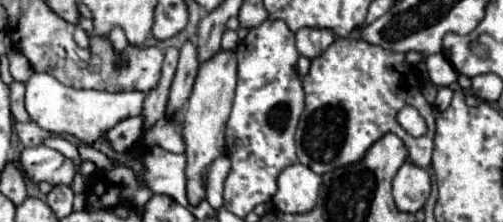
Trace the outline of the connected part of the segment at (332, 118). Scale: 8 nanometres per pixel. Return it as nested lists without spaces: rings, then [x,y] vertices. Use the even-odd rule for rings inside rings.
[[[336,38],[322,56],[312,60],[310,72],[302,78],[306,108],[296,132],[300,164],[306,164],[316,174],[356,164],[374,142],[392,132],[404,142],[408,160],[420,168],[428,168],[434,148],[434,108],[424,100],[416,72],[418,70],[406,62],[404,54],[370,44],[362,38]],[[404,104],[414,104],[418,108],[428,124],[426,136],[414,138],[396,122],[396,114]]]

